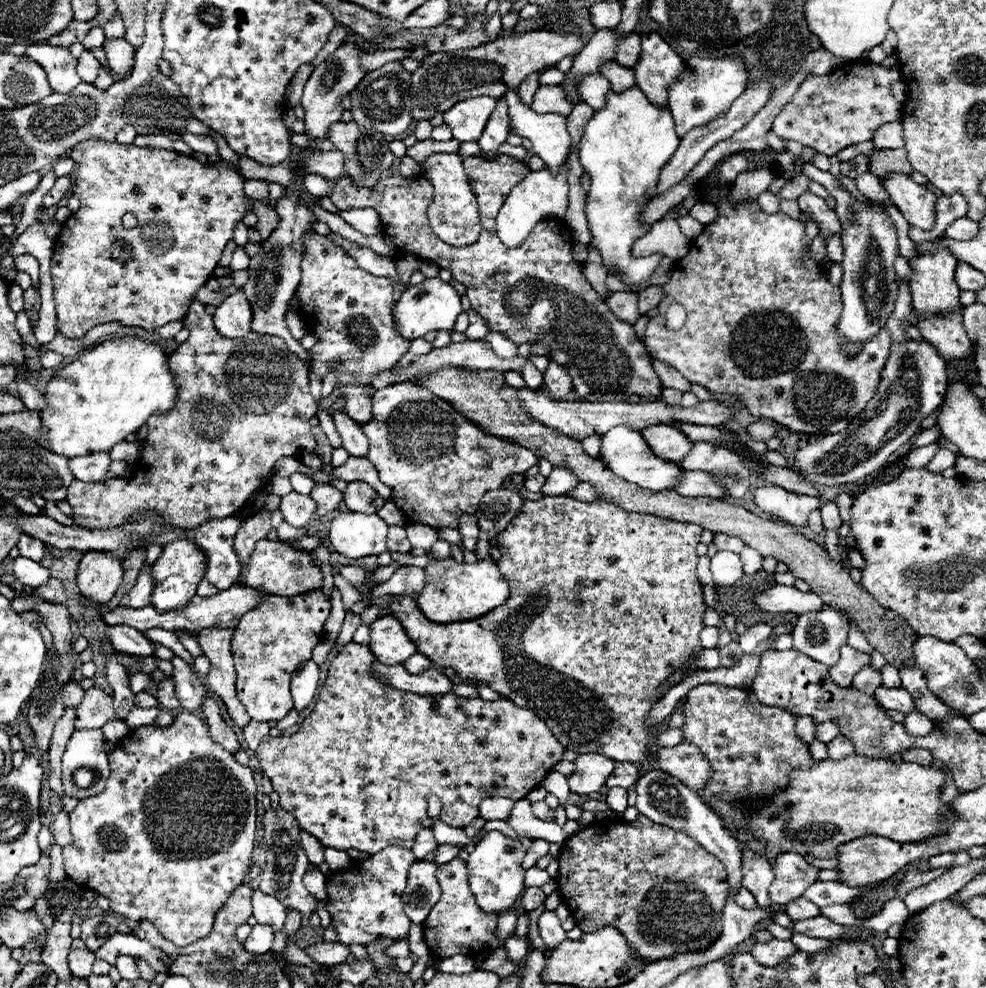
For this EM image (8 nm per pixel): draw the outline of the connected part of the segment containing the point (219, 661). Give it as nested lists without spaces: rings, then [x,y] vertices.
[[[208,627],[208,631],[200,631],[198,643],[204,655],[210,659],[208,685],[210,689],[224,701],[228,715],[236,723],[236,727],[244,729],[250,723],[250,717],[244,711],[244,705],[236,697],[236,669],[230,653],[230,639],[234,635],[234,627]]]

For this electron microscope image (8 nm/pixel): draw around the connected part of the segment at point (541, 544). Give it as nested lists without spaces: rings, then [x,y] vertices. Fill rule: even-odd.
[[[542,497],[538,501],[526,501],[522,505],[522,511],[516,519],[512,519],[510,527],[500,535],[500,551],[502,557],[498,561],[500,573],[510,581],[510,597],[506,599],[504,605],[496,607],[488,615],[482,615],[480,619],[472,621],[460,621],[460,623],[432,623],[430,619],[424,617],[424,613],[418,609],[416,601],[408,595],[398,595],[388,601],[390,613],[402,623],[406,635],[414,641],[416,649],[424,653],[430,661],[434,661],[440,667],[452,667],[462,681],[474,683],[474,685],[488,685],[506,699],[514,701],[516,705],[534,711],[540,715],[540,719],[548,725],[548,729],[556,735],[556,739],[566,747],[576,753],[600,753],[604,757],[610,757],[614,761],[630,761],[630,763],[646,763],[652,759],[650,755],[650,743],[656,739],[652,731],[646,729],[644,719],[652,705],[658,701],[654,697],[656,687],[666,681],[668,675],[672,675],[676,669],[690,665],[692,651],[700,649],[700,631],[704,629],[702,623],[702,613],[706,609],[704,597],[702,597],[702,583],[698,581],[696,575],[696,565],[698,565],[698,555],[696,555],[696,545],[700,543],[700,533],[702,529],[692,523],[680,523],[656,515],[642,515],[642,513],[628,513],[622,507],[616,507],[614,503],[608,503],[604,499],[586,503],[578,501],[572,497]],[[576,601],[588,603],[586,609],[578,609]]]

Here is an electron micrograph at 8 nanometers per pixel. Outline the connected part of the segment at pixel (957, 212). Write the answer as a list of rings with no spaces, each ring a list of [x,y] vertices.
[[[954,193],[954,195],[942,195],[936,199],[936,223],[930,231],[923,231],[910,227],[910,239],[914,242],[930,241],[939,237],[944,237],[946,227],[954,221],[964,217],[968,211],[968,203],[964,195]]]

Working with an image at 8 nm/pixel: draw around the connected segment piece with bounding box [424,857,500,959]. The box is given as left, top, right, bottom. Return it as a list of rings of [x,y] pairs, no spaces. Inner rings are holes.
[[[454,857],[450,863],[444,863],[436,871],[436,879],[442,887],[440,901],[432,907],[430,915],[424,921],[424,939],[430,947],[430,953],[444,959],[458,953],[470,955],[478,953],[484,943],[490,947],[496,947],[500,941],[496,939],[496,915],[484,913],[478,909],[476,899],[468,887],[468,875],[466,865],[460,857]]]

